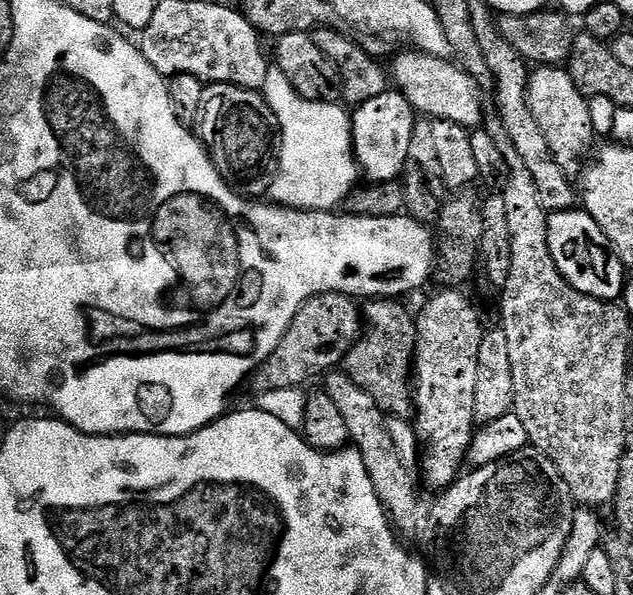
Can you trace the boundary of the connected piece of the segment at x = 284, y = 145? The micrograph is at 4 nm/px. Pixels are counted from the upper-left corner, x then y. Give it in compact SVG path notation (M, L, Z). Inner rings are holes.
M274 66L268 67L267 77L261 89L267 105L273 110L278 135L281 137L281 147L278 149L279 170L271 184L270 199L276 205L294 208L296 210L335 210L346 201L356 183L355 172L357 163L352 149L352 121L346 107L338 108L338 103L322 104L316 100L306 100L299 96L297 90L281 74L281 70Z

